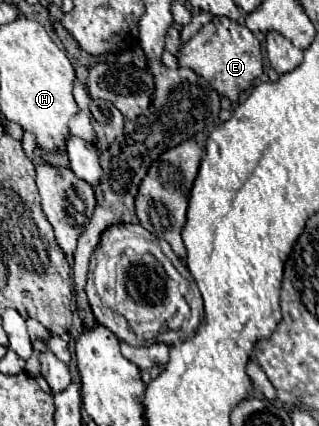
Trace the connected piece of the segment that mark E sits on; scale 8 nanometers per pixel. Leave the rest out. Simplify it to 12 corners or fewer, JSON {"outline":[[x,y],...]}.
{"outline":[[214,17],[178,55],[238,101],[262,75],[260,41]]}

